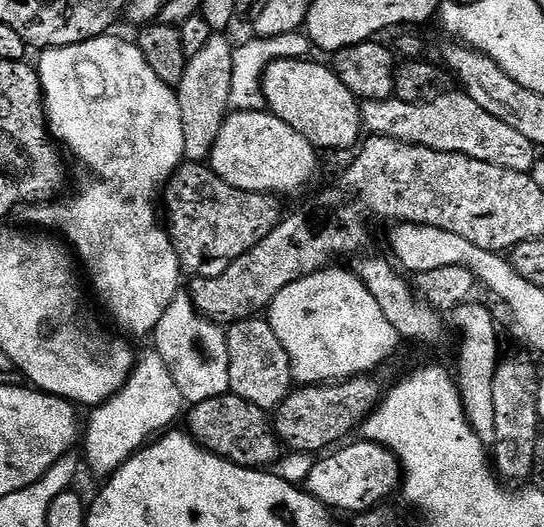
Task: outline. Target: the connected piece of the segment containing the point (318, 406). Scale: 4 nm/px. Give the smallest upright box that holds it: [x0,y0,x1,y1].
[271,374,383,454]

